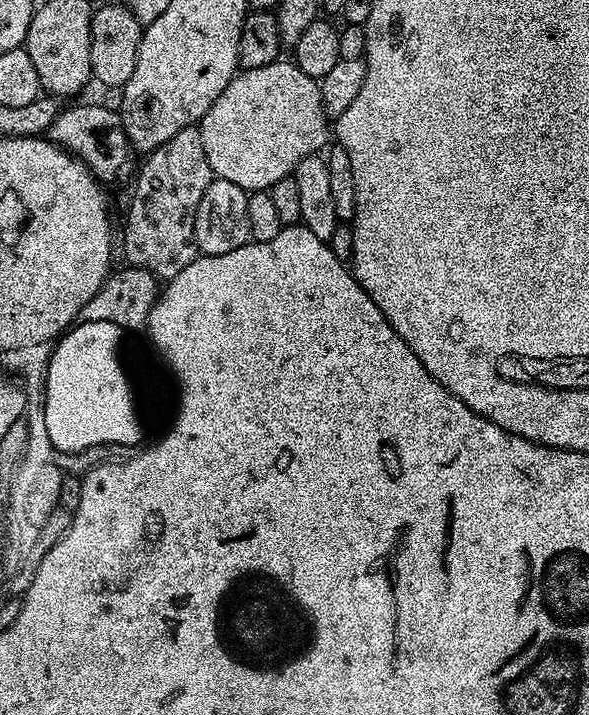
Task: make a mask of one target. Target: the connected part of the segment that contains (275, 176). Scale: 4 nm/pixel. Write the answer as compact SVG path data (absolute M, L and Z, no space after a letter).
M287 58L237 71L226 90L218 94L214 106L206 110L198 127L213 177L234 182L235 186L244 188L249 194L263 192L272 188L274 182L292 176L302 158L319 153L330 140L330 120L324 110L319 83L302 74L300 67Z

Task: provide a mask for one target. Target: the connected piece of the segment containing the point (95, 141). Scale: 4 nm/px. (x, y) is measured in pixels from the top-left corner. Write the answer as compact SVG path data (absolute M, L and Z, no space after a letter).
M103 103L76 104L73 108L61 107L54 122L49 126L46 136L59 148L66 149L71 156L77 156L102 182L124 180L128 175L129 179L133 175L132 156L134 157L134 149L122 126L120 114L114 110L106 110Z

